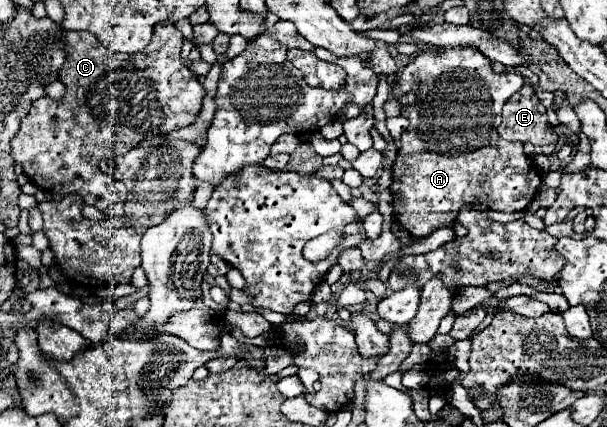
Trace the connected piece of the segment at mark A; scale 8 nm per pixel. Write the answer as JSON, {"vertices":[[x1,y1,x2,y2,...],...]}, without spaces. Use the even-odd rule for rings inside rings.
{"vertices":[[475,47,427,49,397,75,391,93,395,97,401,97,407,91,419,89,417,97,421,99,421,103,407,105,401,111,401,115,407,117,411,125,401,135,401,149,397,151,393,165,393,183,389,187,393,195,395,219,405,231,409,231,413,237,427,237,439,227,453,227,461,205,469,203,469,199,465,199,465,187,497,187,497,203,503,203,505,213,523,211,531,203,541,185,541,175,535,169,533,161,525,157,523,143,503,141,497,135,497,127,501,123,501,107,521,87,521,75,513,71,495,75,491,71,491,61],[455,71,469,73,475,85,427,85,427,79,439,79,443,75,453,75]]}

